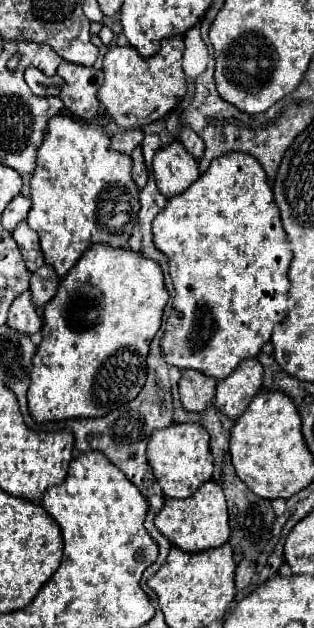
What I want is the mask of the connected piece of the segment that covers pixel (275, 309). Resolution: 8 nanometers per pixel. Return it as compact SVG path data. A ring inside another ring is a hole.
M225 153L225 157L217 157L217 161L213 161L213 165L209 165L209 169L187 191L167 199L165 209L153 221L153 241L155 241L157 249L169 257L169 273L171 273L173 287L175 287L173 311L165 323L165 335L161 341L165 361L169 361L169 365L175 365L179 369L195 369L195 371L201 371L215 379L225 379L239 365L241 359L255 357L261 351L261 347L271 339L273 327L285 319L287 309L289 309L289 305L287 305L287 301L289 301L287 271L289 271L293 253L291 253L291 247L287 241L287 233L283 231L279 209L273 199L273 191L267 183L265 171L261 169L261 165L257 165L257 161L253 161L253 157L249 157L249 153ZM173 347L179 347L181 355L173 355Z

